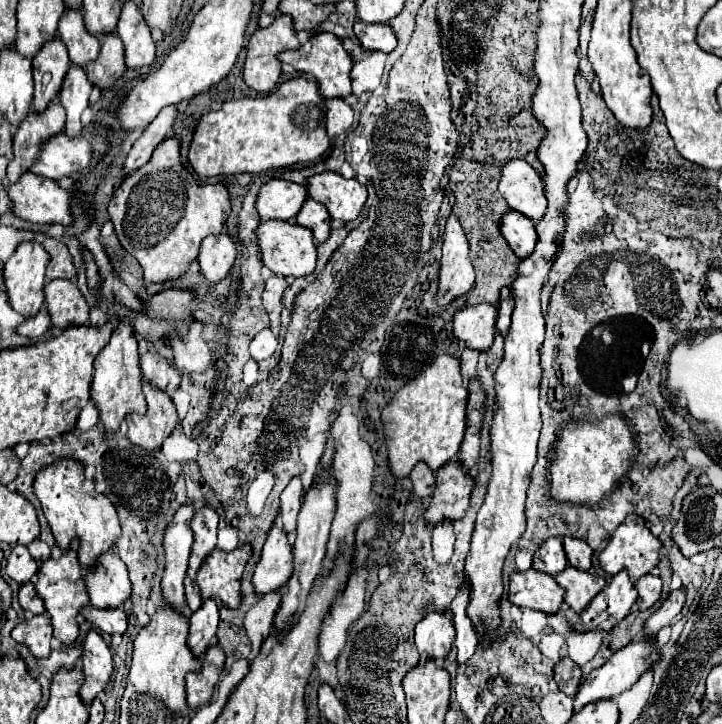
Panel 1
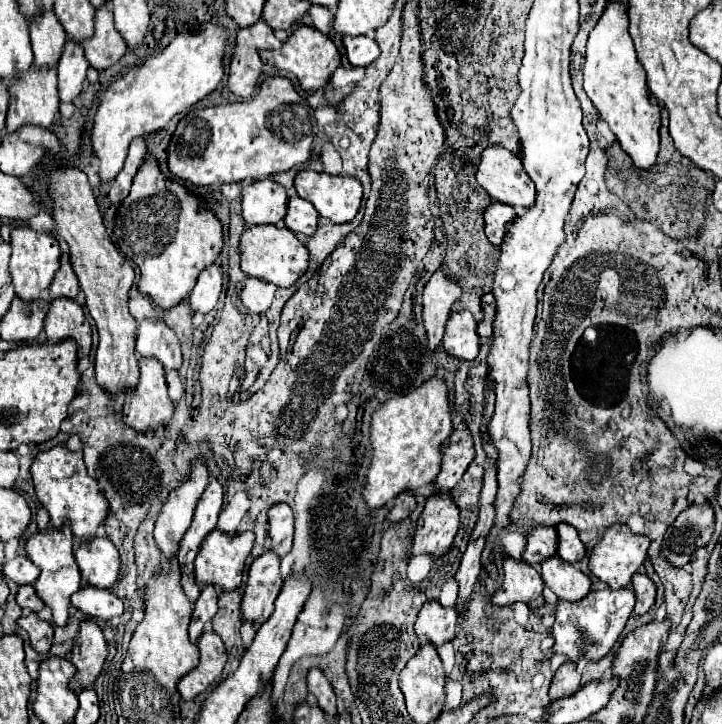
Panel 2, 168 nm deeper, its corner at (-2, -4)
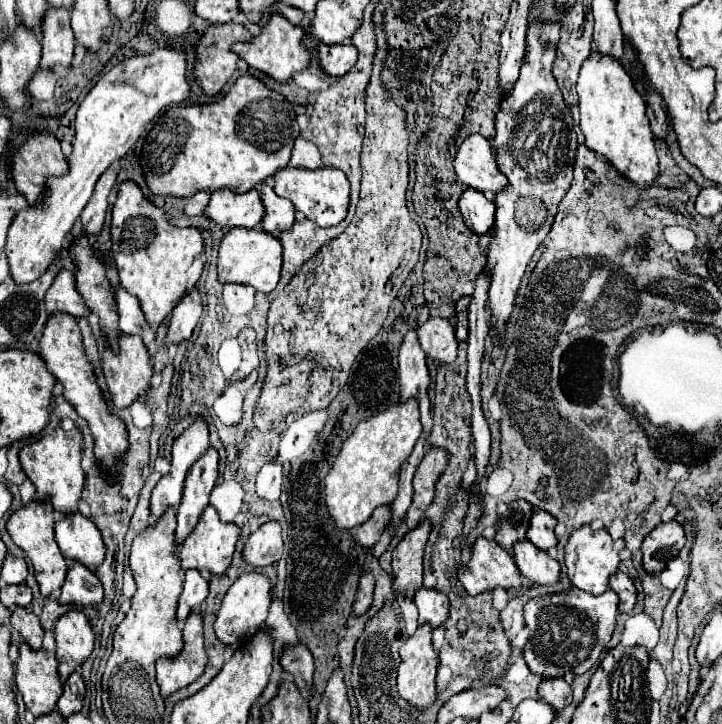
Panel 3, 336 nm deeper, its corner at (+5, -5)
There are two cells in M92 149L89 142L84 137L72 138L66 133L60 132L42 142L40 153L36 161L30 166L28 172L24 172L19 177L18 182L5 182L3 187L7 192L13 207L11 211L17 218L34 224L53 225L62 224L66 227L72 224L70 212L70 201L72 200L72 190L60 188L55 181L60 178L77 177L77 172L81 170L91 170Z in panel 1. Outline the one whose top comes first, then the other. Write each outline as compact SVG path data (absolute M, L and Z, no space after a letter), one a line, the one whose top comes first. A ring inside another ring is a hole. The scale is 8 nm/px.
M60 132L42 142L40 153L29 171L51 180L77 177L81 170L91 170L92 149L84 137L72 138Z
M24 172L19 177L18 182L5 182L3 187L4 191L7 192L7 196L9 196L9 200L11 200L11 204L13 204L11 211L17 218L41 225L62 224L62 226L66 227L72 224L70 201L73 192L71 189L64 190L62 187L60 188L55 180L31 172Z

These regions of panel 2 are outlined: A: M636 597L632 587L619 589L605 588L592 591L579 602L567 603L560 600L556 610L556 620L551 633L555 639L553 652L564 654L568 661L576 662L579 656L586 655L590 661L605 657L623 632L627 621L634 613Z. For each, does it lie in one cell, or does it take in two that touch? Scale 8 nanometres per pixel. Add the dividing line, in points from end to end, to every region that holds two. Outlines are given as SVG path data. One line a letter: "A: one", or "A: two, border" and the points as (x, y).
A: one

